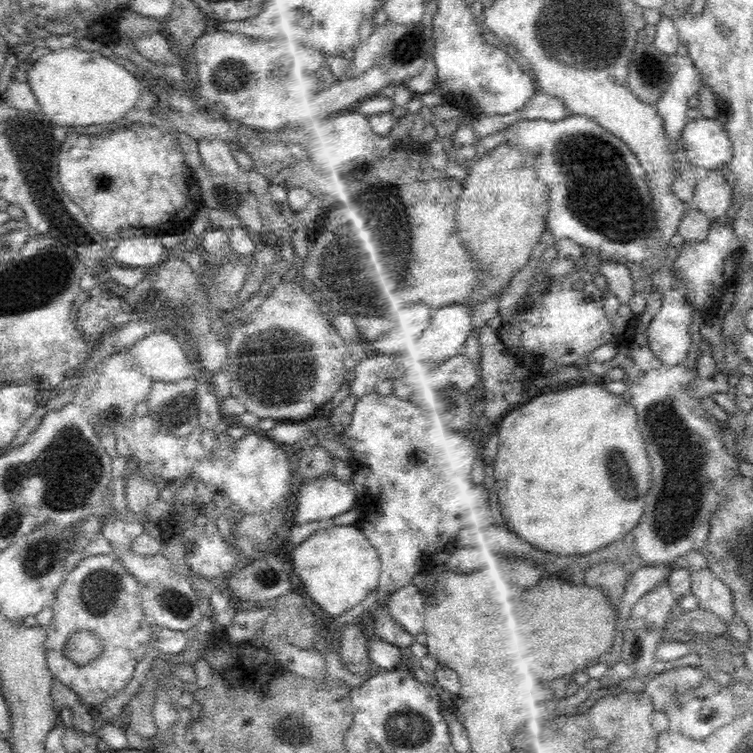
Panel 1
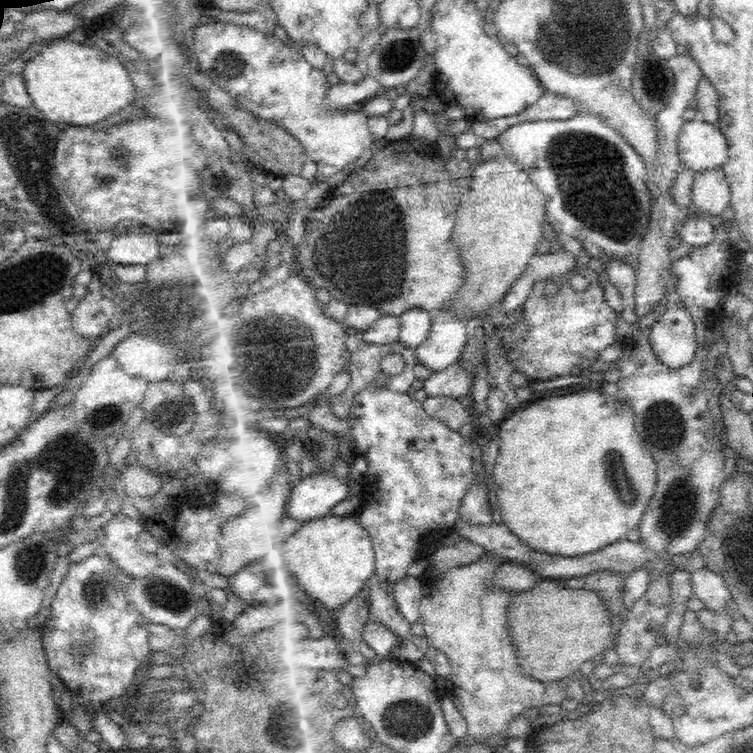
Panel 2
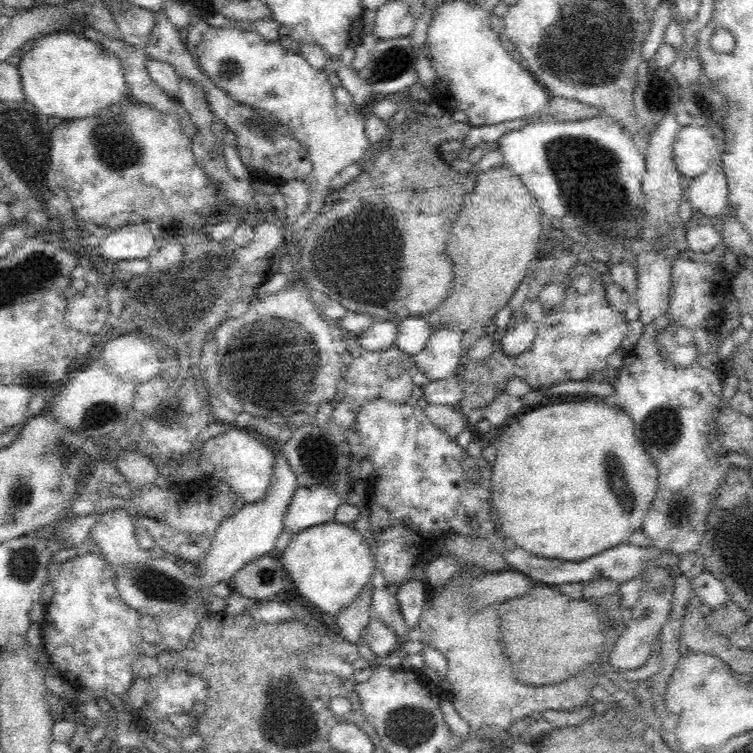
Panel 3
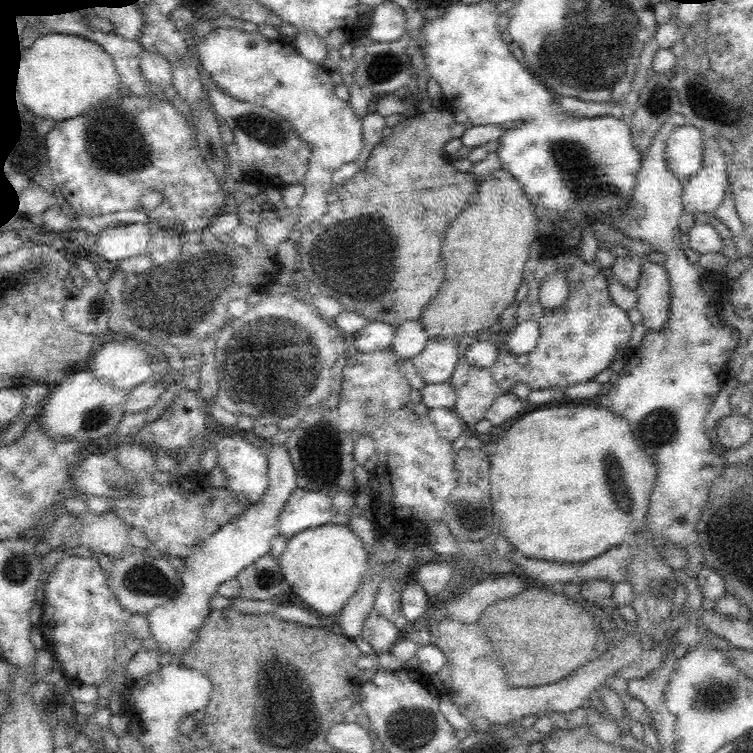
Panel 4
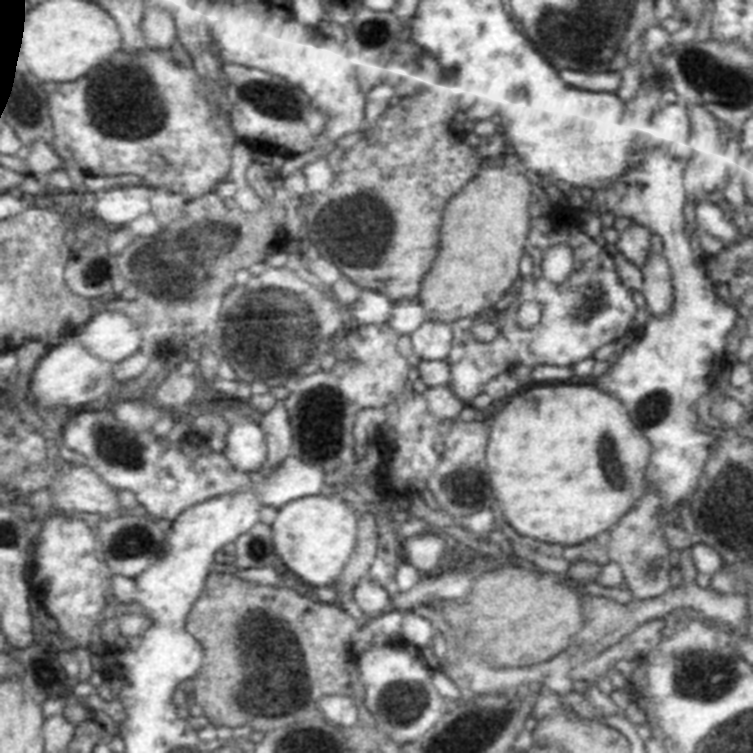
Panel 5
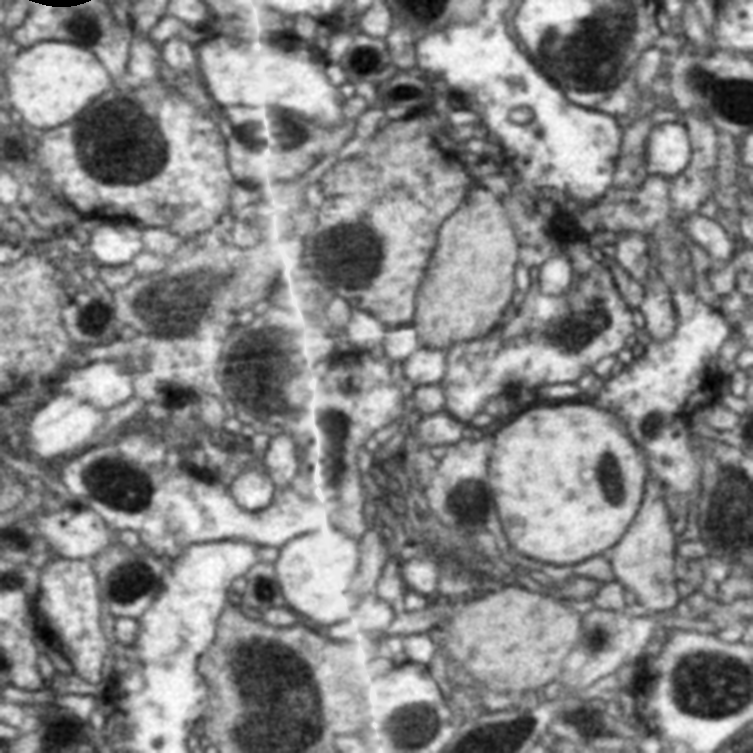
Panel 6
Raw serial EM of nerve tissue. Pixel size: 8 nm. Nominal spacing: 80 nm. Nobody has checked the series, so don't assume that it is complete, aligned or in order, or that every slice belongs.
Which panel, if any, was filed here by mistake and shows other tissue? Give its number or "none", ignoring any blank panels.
none

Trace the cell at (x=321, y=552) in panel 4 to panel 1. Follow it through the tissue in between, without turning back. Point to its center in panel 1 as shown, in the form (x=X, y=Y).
(x=339, y=567)

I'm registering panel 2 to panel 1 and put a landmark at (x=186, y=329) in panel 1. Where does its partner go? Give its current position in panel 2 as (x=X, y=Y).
(x=185, y=327)

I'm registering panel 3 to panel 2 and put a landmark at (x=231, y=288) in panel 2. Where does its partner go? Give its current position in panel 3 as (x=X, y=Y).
(x=233, y=292)

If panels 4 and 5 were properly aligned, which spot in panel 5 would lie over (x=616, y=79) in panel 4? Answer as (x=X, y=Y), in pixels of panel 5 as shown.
(x=612, y=53)

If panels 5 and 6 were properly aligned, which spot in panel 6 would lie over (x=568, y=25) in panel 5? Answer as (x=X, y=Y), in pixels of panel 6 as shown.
(x=570, y=46)

